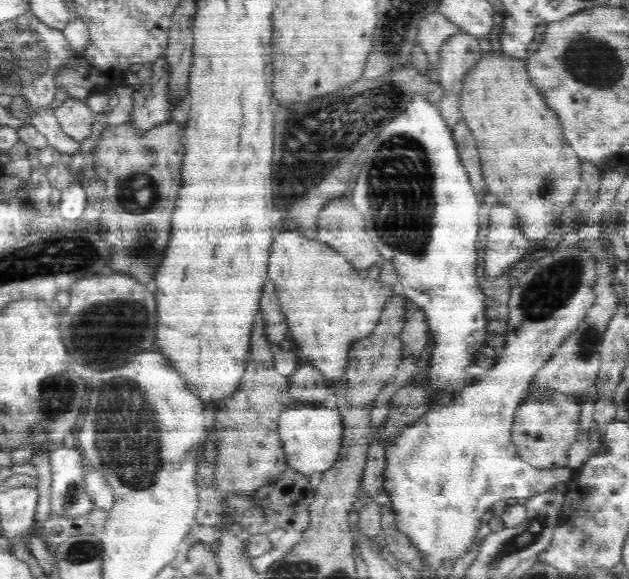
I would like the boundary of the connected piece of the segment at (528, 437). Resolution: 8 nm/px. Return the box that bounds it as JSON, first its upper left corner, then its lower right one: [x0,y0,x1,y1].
[511,394,581,467]

